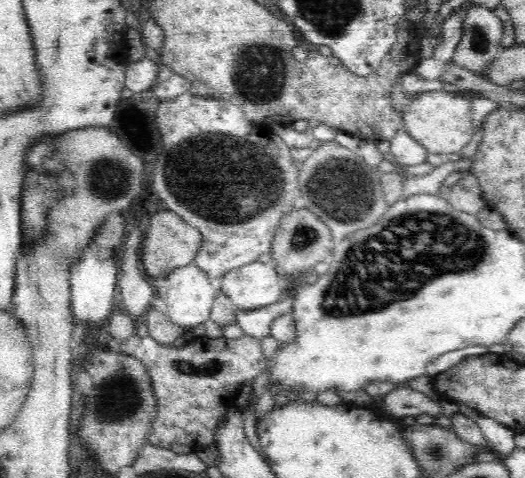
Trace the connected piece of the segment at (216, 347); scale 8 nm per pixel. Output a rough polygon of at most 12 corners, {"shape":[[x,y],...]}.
{"shape":[[261,339],[135,342],[158,402],[148,442],[215,440]]}

